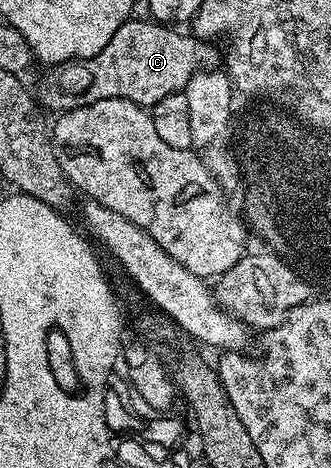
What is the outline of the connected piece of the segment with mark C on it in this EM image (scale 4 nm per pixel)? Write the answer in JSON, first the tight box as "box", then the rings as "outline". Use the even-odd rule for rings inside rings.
{"box":[36,19,219,115],"outline":[[[153,19],[145,20],[125,21],[120,31],[116,31],[116,35],[108,39],[108,47],[104,47],[104,51],[96,55],[85,57],[82,61],[65,61],[59,65],[49,66],[45,70],[46,74],[38,81],[38,89],[36,85],[38,104],[46,111],[55,109],[55,114],[58,115],[68,113],[76,107],[100,103],[100,99],[128,99],[143,107],[153,107],[156,103],[160,103],[160,99],[164,99],[164,95],[183,92],[186,84],[202,70],[213,69],[219,64],[219,50],[217,53],[211,42],[203,41],[193,35],[181,37],[174,30],[177,28],[169,24],[159,23]]]}

